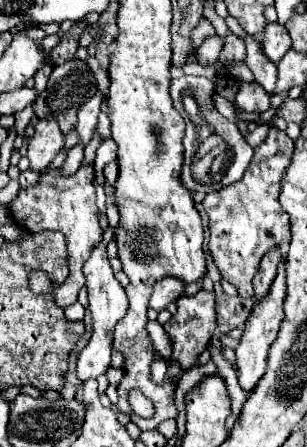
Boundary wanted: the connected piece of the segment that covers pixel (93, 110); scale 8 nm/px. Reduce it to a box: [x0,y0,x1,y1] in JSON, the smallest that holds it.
[76,94,102,144]

